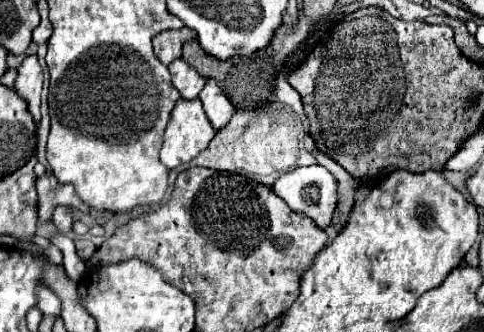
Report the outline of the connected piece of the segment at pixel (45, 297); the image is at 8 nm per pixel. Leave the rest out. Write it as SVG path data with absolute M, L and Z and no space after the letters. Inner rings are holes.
M38 285L38 309L44 315L60 315L60 301L56 301L56 297L52 297L52 291L46 289L46 285Z

